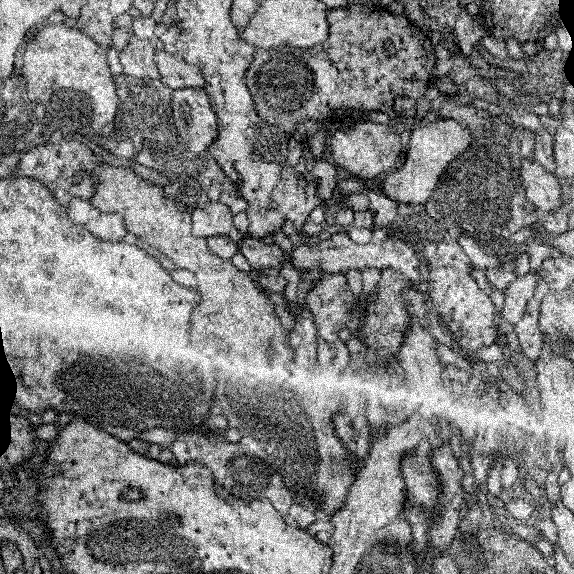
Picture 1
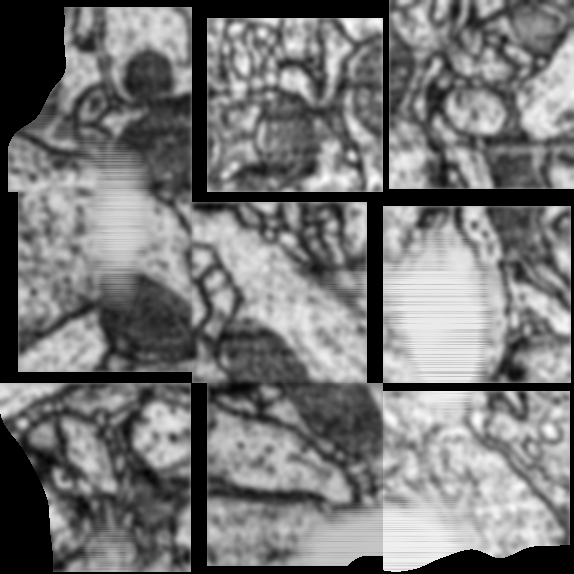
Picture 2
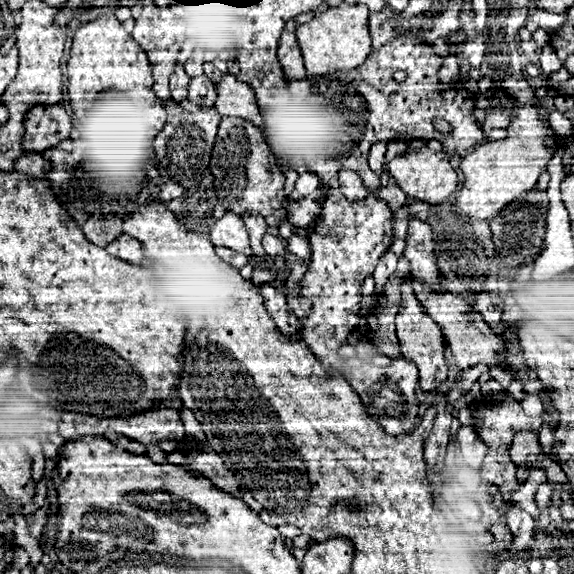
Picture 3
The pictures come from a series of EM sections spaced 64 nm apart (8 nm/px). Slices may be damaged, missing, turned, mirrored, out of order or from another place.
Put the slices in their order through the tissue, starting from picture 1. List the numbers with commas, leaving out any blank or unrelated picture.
1, 3, 2

